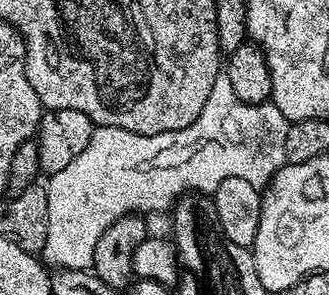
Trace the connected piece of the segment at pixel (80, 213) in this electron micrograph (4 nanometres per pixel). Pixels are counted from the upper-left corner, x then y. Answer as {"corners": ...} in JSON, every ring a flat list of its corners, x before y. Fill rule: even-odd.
{"corners":[[221,74,215,77,215,85,211,89,211,97,207,97,207,105,203,105,203,113,187,125,187,129,168,131,158,135,140,135,127,129,114,127,97,127,91,141,87,141,87,149,71,161,59,173,48,176,45,196,47,197,47,241,43,259,53,269,75,269,88,271,93,266,95,244,103,233,115,221,124,215,146,213,145,211,165,211,176,204,186,193,212,193,219,189,220,183,227,177,240,177,243,181,251,181,259,189,268,187,273,175,285,166,285,150,287,149,287,129,290,120,279,113,272,101,268,103,244,103,235,97,235,89,231,89,231,80]]}

